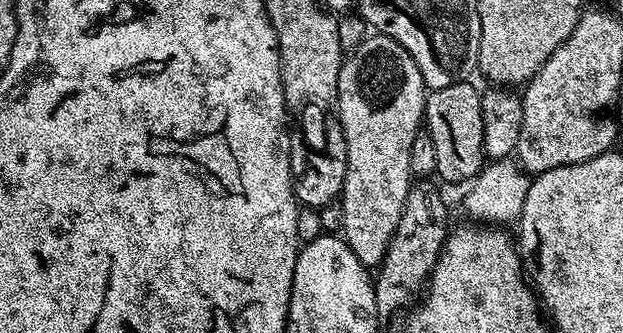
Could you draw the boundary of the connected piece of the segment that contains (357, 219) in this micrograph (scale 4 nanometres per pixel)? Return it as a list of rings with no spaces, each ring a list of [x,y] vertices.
[[[380,34],[366,35],[365,40],[359,42],[359,46],[355,46],[353,51],[348,53],[341,61],[335,97],[335,105],[337,104],[335,119],[341,124],[341,129],[345,135],[345,145],[347,146],[347,174],[345,175],[343,190],[339,197],[339,203],[343,210],[341,232],[343,233],[344,240],[347,242],[347,246],[351,246],[355,258],[359,258],[359,262],[363,262],[365,267],[370,270],[376,269],[383,262],[383,258],[387,254],[387,246],[395,234],[395,226],[399,226],[399,218],[403,214],[403,206],[407,202],[407,194],[411,187],[411,173],[409,171],[411,166],[411,142],[415,142],[415,134],[422,131],[426,99],[427,89],[425,79],[423,74],[419,74],[419,66],[415,66],[415,58],[411,58],[411,54],[407,54],[407,50],[403,50],[403,46],[399,46],[399,42],[395,42],[395,38]]]

